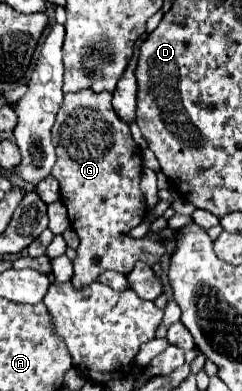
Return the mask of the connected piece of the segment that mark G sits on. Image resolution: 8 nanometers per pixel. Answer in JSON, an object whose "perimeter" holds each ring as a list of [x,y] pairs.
{"perimeter":[[[112,91],[66,93],[52,127],[52,143],[58,161],[52,177],[60,183],[62,203],[68,209],[72,229],[80,237],[74,259],[74,287],[84,287],[106,269],[130,273],[136,261],[154,265],[164,253],[164,245],[148,237],[130,239],[126,233],[146,217],[146,201],[140,191],[142,153],[134,143],[128,125],[118,119],[112,107]]]}

